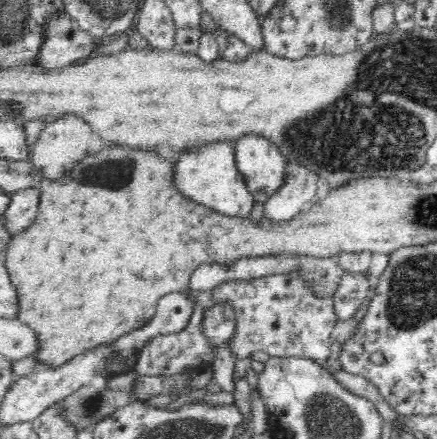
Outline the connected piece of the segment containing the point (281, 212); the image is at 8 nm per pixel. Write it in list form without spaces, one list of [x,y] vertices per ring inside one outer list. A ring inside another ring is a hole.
[[[289,161],[288,171],[290,177],[286,180],[286,186],[263,204],[263,219],[270,224],[290,222],[315,200],[317,176]]]

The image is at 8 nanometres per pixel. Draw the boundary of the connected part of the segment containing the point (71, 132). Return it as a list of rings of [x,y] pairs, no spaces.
[[[75,116],[47,124],[42,130],[38,142],[32,147],[31,162],[39,170],[43,179],[58,180],[84,160],[92,134],[91,128]]]

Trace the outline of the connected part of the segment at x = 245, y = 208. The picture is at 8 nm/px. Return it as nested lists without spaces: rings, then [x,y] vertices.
[[[232,141],[202,144],[197,149],[177,155],[176,184],[184,195],[205,204],[207,207],[225,216],[250,218],[250,212],[254,210],[256,200],[252,192],[250,192],[248,185],[246,185],[246,177],[238,169],[237,148],[236,144]]]

